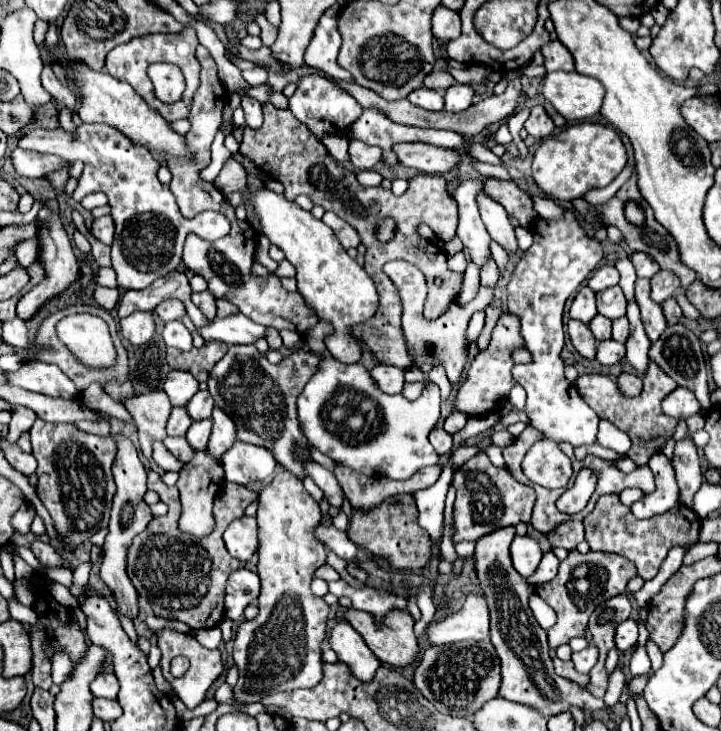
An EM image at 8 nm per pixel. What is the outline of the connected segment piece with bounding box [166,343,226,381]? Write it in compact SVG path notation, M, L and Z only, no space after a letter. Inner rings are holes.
M210 345L210 349L192 349L188 353L180 353L176 349L168 349L166 361L172 369L188 371L192 373L198 381L206 381L212 367L224 357L226 345Z

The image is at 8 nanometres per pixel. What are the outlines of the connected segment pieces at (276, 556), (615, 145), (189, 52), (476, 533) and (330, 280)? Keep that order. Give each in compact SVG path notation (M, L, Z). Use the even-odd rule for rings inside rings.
M280 471L268 487L258 497L258 527L260 527L260 545L258 545L258 575L262 581L262 591L258 597L260 613L252 621L240 623L234 637L234 661L238 665L240 679L234 687L234 695L242 703L260 701L262 695L276 691L290 691L298 687L314 687L320 681L320 641L326 637L326 617L330 607L324 599L312 595L310 581L312 573L326 563L324 547L314 539L314 527L320 523L322 513L318 501L302 487L302 481L290 473Z
M576 123L548 137L532 159L532 179L538 189L562 203L584 197L594 187L610 185L626 165L626 149L620 135L600 123Z
M186 27L184 31L180 31L176 35L144 35L144 37L134 37L132 41L122 43L122 45L114 47L108 53L108 57L106 57L106 71L112 77L130 83L136 89L136 93L140 93L140 97L144 97L144 101L148 101L148 105L152 105L154 109L160 109L160 113L164 113L164 117L168 121L186 119L188 113L190 113L192 95L198 89L198 85L200 85L200 63L194 57L196 45L198 45L198 37L196 37L194 27ZM154 61L174 63L174 65L178 65L182 69L182 73L186 77L186 91L182 95L182 101L178 101L178 103L162 103L162 101L158 101L154 97L154 87L152 87L152 81L148 79L148 73L146 73L148 65L154 63Z
M480 451L470 461L466 461L452 479L452 485L456 487L456 503L454 503L454 535L452 541L478 541L484 535L518 525L518 523L530 523L532 507L536 501L536 493L532 487L518 483L508 469L494 467L488 457ZM508 517L508 521L504 521Z
M246 185L242 191L242 201L250 203L254 209L254 219L260 223L260 231L272 245L284 251L286 259L296 267L298 291L304 295L308 305L316 311L318 319L326 319L332 323L334 333L324 339L326 349L334 359L342 363L356 363L362 355L360 343L350 337L350 327L372 317L378 305L378 293L372 279L366 271L348 257L334 231L316 219L310 211L304 211L294 201L288 201L284 195L278 195L264 185L254 193Z

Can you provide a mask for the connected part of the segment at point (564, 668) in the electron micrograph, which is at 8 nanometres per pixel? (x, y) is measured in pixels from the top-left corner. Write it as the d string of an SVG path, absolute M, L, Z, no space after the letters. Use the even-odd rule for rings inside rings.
M556 659L554 661L554 669L556 669L556 675L562 675L566 679L572 679L578 685L588 685L588 681L582 681L582 675L572 667L572 663L562 663L560 659Z

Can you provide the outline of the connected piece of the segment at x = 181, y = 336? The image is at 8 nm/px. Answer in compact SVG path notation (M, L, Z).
M168 321L164 327L164 343L170 347L176 347L180 351L188 351L192 349L192 335L190 331L184 327L182 321Z

